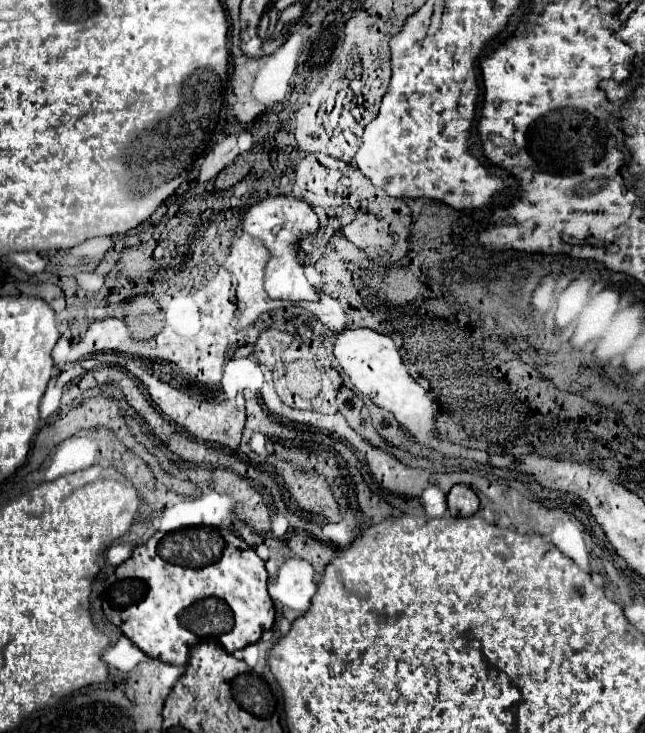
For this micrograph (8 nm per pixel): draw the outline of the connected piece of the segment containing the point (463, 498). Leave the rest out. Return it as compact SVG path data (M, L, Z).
M456 484L448 492L448 508L452 516L472 516L478 512L478 496L466 484Z

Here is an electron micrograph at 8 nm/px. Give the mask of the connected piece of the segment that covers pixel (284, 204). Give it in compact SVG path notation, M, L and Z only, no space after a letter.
M268 196L256 204L252 204L244 216L244 230L262 240L268 250L272 252L272 258L266 266L266 282L264 288L270 298L276 300L318 300L314 286L306 280L302 266L296 260L296 246L294 242L300 240L306 232L318 230L318 216L314 214L312 206L304 198L294 196Z

